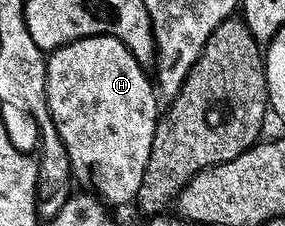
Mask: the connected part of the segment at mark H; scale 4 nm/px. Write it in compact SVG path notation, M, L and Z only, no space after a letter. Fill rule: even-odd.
M93 35L65 43L65 47L50 50L46 58L47 106L57 127L57 135L61 135L61 143L65 143L72 178L108 206L130 206L141 187L145 163L149 163L153 135L161 116L160 98L148 70L135 58L133 51L121 43L121 39L109 35Z

